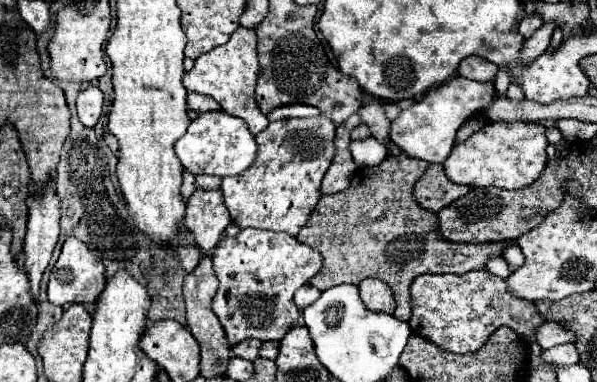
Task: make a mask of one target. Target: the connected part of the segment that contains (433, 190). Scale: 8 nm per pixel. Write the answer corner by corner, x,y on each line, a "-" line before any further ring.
431,165
423,177
415,183
415,199
419,201
421,207
429,211
441,211
443,207
451,205
459,197
467,195
471,187
467,185
457,185
447,179
443,173
443,165

